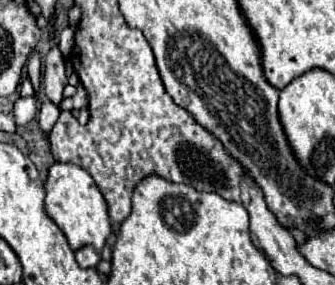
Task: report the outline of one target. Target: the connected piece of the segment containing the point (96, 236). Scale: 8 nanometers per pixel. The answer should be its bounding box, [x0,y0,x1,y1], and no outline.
[45,163,111,267]

